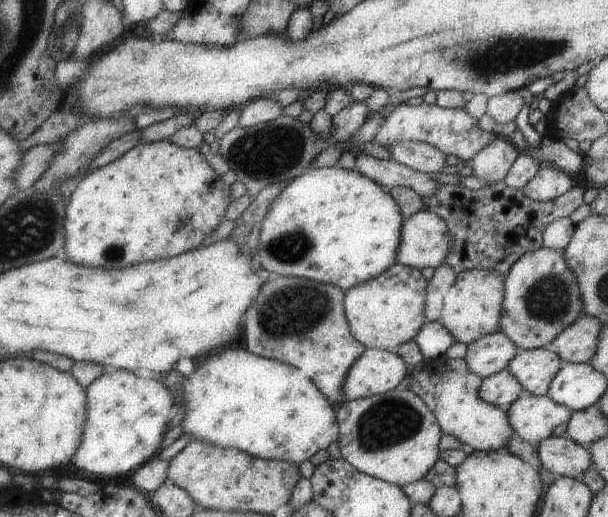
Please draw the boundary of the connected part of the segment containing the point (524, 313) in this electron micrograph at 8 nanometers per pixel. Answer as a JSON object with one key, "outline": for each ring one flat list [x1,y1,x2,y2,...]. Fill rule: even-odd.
{"outline":[[540,247,523,254,504,276,501,330,520,349,537,349,551,343,583,312,578,280,562,251]]}

